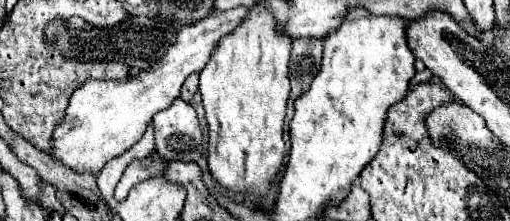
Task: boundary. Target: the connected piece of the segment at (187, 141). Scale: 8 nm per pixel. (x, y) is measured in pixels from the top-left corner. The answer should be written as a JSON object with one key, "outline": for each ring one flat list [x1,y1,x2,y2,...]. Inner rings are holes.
{"outline":[[174,100,174,104,164,110,158,112,152,120,154,124,154,140,156,140,156,152,164,158,164,160,182,160,182,162,196,162,202,154,202,132,198,126,198,118,194,108,184,102,184,100]]}

